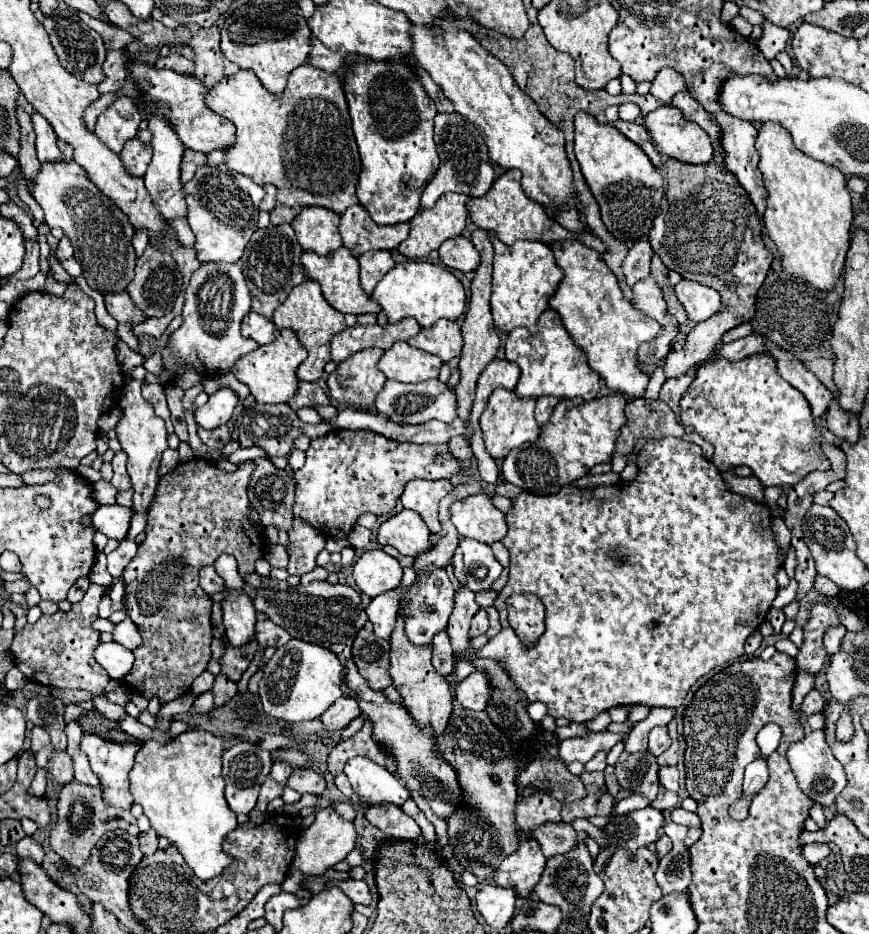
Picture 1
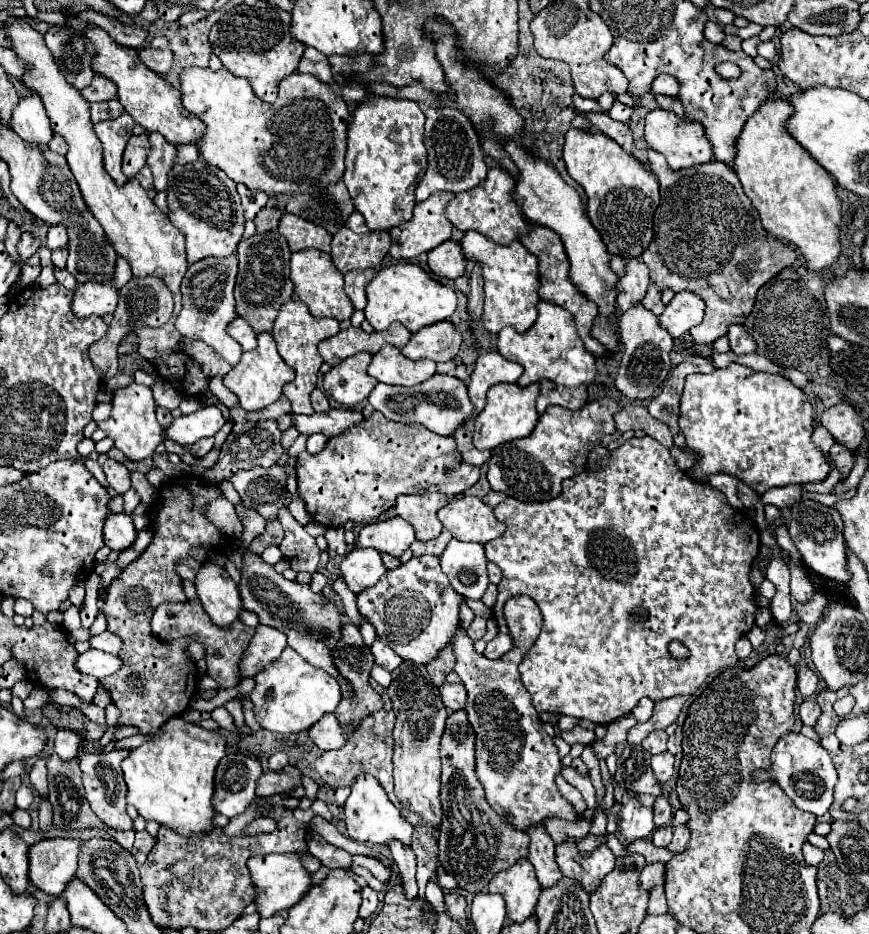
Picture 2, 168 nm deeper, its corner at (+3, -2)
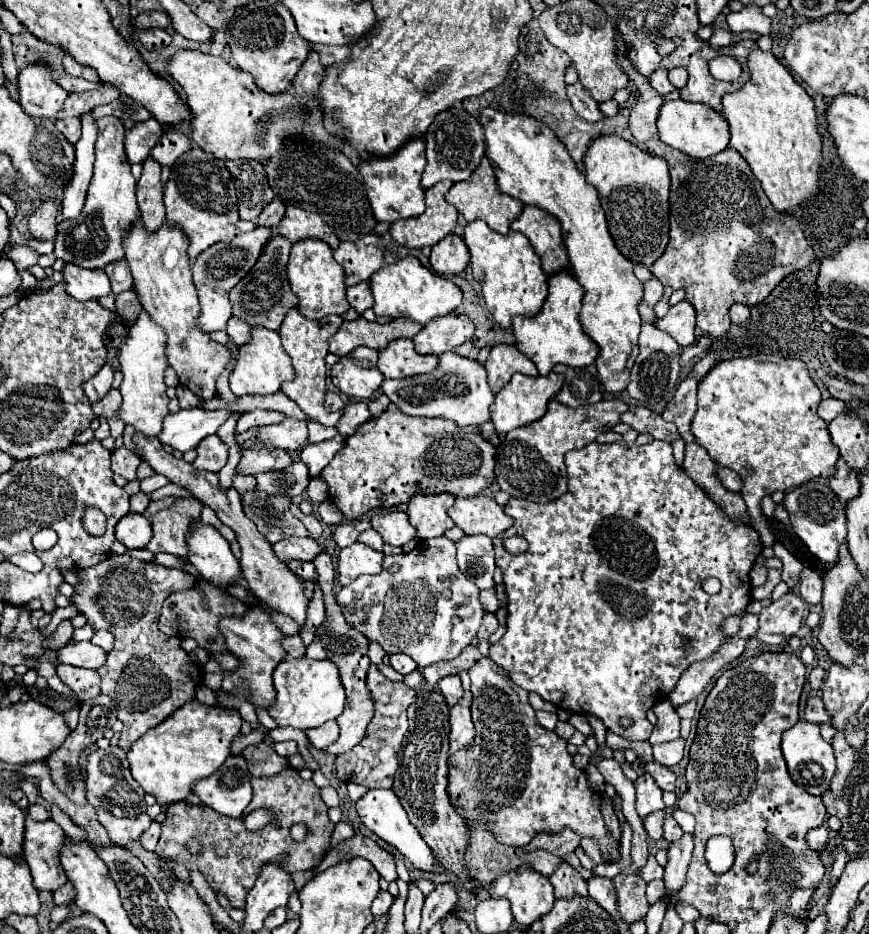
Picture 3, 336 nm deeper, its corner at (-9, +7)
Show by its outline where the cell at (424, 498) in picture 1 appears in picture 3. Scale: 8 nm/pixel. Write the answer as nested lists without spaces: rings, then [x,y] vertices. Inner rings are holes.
[[[448,492],[434,496],[416,494],[410,498],[406,512],[422,540],[442,536],[446,530],[454,526],[452,518],[448,516],[448,508],[454,504],[454,500],[456,500],[454,494]]]

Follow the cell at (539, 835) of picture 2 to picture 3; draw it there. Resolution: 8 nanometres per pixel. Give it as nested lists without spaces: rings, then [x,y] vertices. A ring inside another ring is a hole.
[[[562,860],[556,868],[554,874],[550,874],[550,882],[554,886],[554,894],[556,898],[570,898],[570,896],[584,896],[586,894],[586,882],[580,876],[580,872],[568,864],[566,860]]]

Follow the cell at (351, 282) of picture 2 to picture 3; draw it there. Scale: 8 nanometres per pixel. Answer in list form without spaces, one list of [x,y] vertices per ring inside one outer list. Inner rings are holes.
[[[364,280],[364,282],[358,282],[354,286],[348,286],[348,302],[352,308],[356,308],[360,314],[366,310],[366,308],[372,308],[374,306],[374,296],[372,296],[372,290],[370,290],[370,282]]]

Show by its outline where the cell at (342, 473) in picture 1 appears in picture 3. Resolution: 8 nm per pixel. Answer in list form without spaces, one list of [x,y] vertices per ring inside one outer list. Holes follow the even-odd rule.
[[[390,404],[378,418],[370,418],[346,438],[344,448],[320,472],[328,484],[328,498],[344,514],[346,520],[356,520],[374,508],[392,508],[406,504],[414,494],[450,492],[454,496],[472,498],[494,480],[494,446],[480,436],[478,426],[456,426],[446,418],[414,418],[404,414],[396,404]]]

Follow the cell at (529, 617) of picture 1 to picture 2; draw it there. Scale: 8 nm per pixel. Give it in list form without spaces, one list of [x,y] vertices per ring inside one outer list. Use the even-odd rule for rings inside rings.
[[[518,595],[512,597],[504,605],[504,616],[510,634],[516,641],[516,649],[506,653],[500,659],[484,659],[474,651],[472,641],[460,627],[452,641],[456,665],[454,671],[460,675],[466,693],[466,713],[468,723],[476,733],[476,777],[480,779],[488,805],[502,815],[508,825],[526,831],[536,823],[542,823],[550,817],[576,821],[578,813],[574,807],[560,795],[556,787],[556,775],[562,769],[558,749],[544,729],[538,717],[538,711],[530,703],[530,695],[520,683],[518,665],[540,635],[542,629],[542,615],[536,603],[526,597]]]

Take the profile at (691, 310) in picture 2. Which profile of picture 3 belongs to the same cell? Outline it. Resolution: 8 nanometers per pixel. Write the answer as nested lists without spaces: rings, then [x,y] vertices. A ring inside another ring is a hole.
[[[682,300],[674,306],[670,306],[668,314],[664,318],[658,318],[656,324],[660,330],[672,334],[672,338],[680,346],[688,346],[696,340],[694,330],[696,330],[696,310],[688,300]]]

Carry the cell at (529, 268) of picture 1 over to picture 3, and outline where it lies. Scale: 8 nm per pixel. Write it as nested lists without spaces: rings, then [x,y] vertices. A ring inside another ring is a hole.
[[[474,220],[464,230],[464,242],[470,250],[474,278],[482,284],[486,306],[500,326],[510,328],[514,316],[532,316],[542,310],[548,294],[548,280],[544,278],[540,256],[534,252],[524,234],[510,230],[506,236],[502,236],[496,234],[486,222]]]

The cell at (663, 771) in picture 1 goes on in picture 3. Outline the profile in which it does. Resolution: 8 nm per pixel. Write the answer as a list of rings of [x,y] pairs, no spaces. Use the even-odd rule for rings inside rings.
[[[681,737],[678,740],[672,740],[672,742],[664,742],[664,744],[656,744],[652,746],[654,750],[654,758],[656,762],[672,768],[676,764],[680,764],[680,760],[684,758],[685,740]]]

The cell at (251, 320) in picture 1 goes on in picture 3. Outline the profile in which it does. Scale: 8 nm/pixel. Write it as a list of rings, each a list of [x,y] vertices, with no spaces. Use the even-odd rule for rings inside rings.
[[[232,316],[232,318],[228,320],[228,328],[226,328],[226,332],[230,334],[230,338],[232,338],[238,346],[248,344],[248,342],[252,340],[250,330],[252,330],[252,326],[250,326],[250,324],[246,324],[244,320],[236,318],[236,316]]]

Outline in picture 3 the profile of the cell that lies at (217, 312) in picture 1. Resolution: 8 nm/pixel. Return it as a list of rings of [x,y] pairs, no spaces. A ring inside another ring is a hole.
[[[256,226],[252,232],[236,234],[232,242],[220,242],[216,246],[210,246],[200,254],[192,266],[194,272],[194,284],[200,298],[200,314],[196,318],[196,324],[202,328],[204,334],[226,330],[226,322],[232,318],[232,304],[228,300],[230,290],[244,278],[244,274],[256,264],[256,258],[260,256],[260,246],[270,238],[272,230],[264,226]]]

